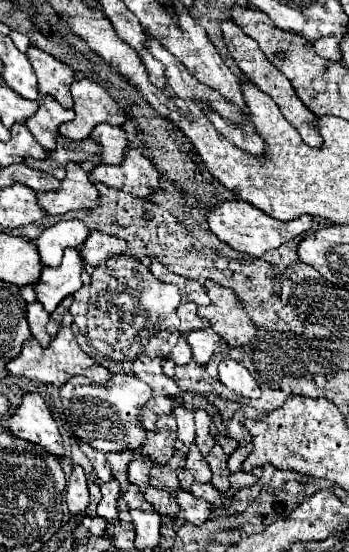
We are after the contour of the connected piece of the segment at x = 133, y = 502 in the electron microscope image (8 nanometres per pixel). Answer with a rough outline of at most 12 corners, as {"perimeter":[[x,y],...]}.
{"perimeter":[[128,486],[122,500],[130,510],[148,510],[148,502],[142,498],[142,492],[136,486]]}

